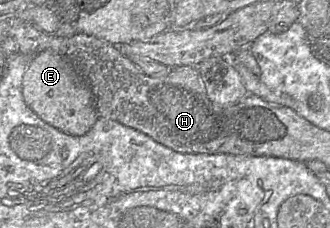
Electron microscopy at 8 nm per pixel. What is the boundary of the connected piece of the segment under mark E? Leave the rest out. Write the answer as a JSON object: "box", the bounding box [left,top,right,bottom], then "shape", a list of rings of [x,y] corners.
{"box":[22,50,99,136],"shape":[[[52,50],[35,55],[23,76],[22,95],[26,105],[43,121],[72,136],[85,135],[99,119],[91,89]]]}

